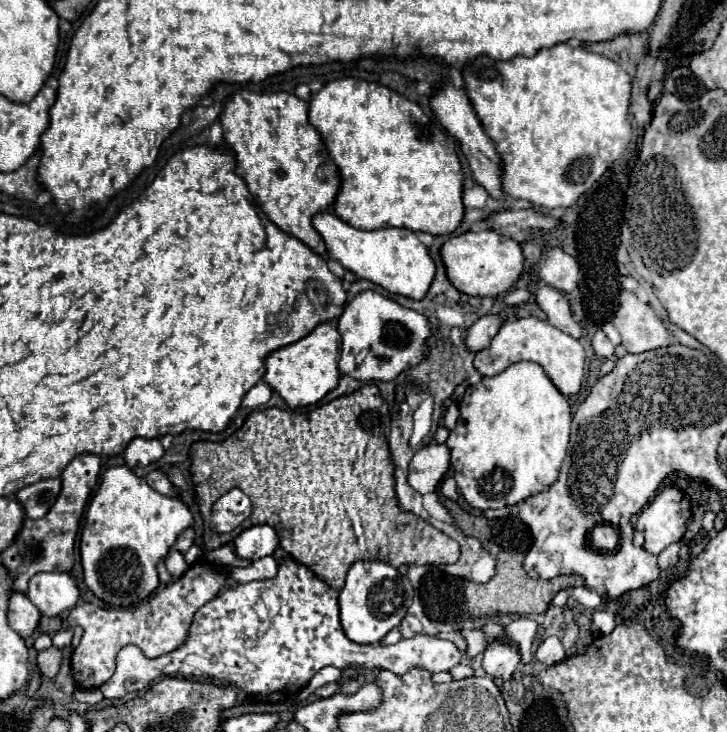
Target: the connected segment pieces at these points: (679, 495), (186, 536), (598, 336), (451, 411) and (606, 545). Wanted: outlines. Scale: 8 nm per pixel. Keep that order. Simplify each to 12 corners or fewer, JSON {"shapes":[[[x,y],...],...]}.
{"shapes":[[[676,487],[642,507],[644,549],[658,555],[684,537],[690,499]],[[194,529],[176,539],[172,549],[186,553],[194,543]],[[601,329],[592,337],[592,347],[598,357],[614,355],[614,345]],[[457,405],[445,409],[443,424],[452,430],[459,419]],[[610,523],[590,531],[590,545],[596,551],[612,553],[620,545],[620,533]]]}

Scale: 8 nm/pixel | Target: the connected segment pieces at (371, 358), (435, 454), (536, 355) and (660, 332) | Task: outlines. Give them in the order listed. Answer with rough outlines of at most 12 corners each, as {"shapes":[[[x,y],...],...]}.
{"shapes":[[[378,291],[340,315],[340,371],[394,381],[430,353],[430,319]],[[438,443],[412,457],[408,483],[434,493],[448,469],[448,447]],[[538,317],[502,325],[474,367],[494,377],[520,361],[544,367],[566,397],[586,351]],[[620,293],[614,323],[628,353],[672,345],[648,303]]]}

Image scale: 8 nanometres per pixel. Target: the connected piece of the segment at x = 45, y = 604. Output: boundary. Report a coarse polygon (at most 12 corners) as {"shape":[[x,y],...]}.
{"shape":[[40,573],[26,595],[42,615],[58,617],[80,591],[68,573]]}

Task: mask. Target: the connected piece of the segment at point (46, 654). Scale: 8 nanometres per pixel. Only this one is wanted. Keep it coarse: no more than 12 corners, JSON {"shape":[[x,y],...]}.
{"shape":[[50,647],[38,653],[38,669],[56,677],[62,651]]}

